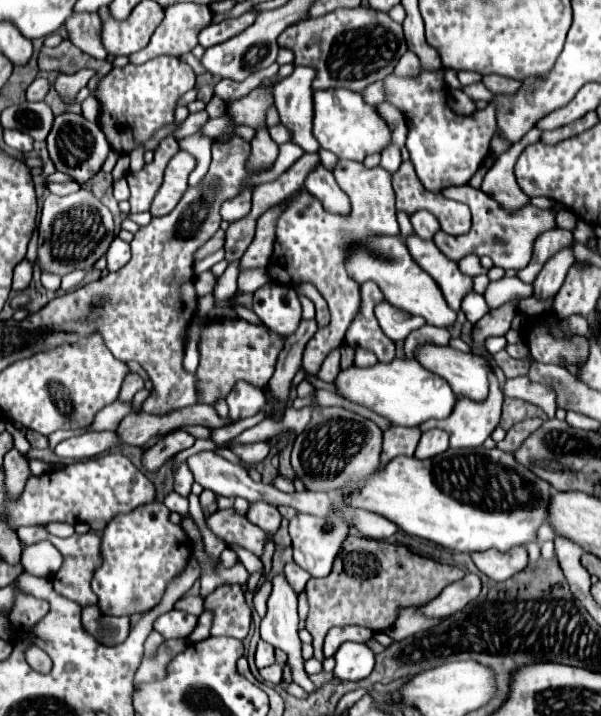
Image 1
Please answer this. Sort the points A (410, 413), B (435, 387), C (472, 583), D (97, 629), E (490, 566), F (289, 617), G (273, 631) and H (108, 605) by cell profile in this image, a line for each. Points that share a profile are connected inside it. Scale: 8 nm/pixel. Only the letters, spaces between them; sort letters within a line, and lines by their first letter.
A B
C
D
E
F G
H

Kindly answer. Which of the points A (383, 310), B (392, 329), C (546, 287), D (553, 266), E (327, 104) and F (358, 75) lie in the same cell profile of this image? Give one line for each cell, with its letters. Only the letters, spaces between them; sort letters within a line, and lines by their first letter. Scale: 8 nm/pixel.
A B
C D
E
F

